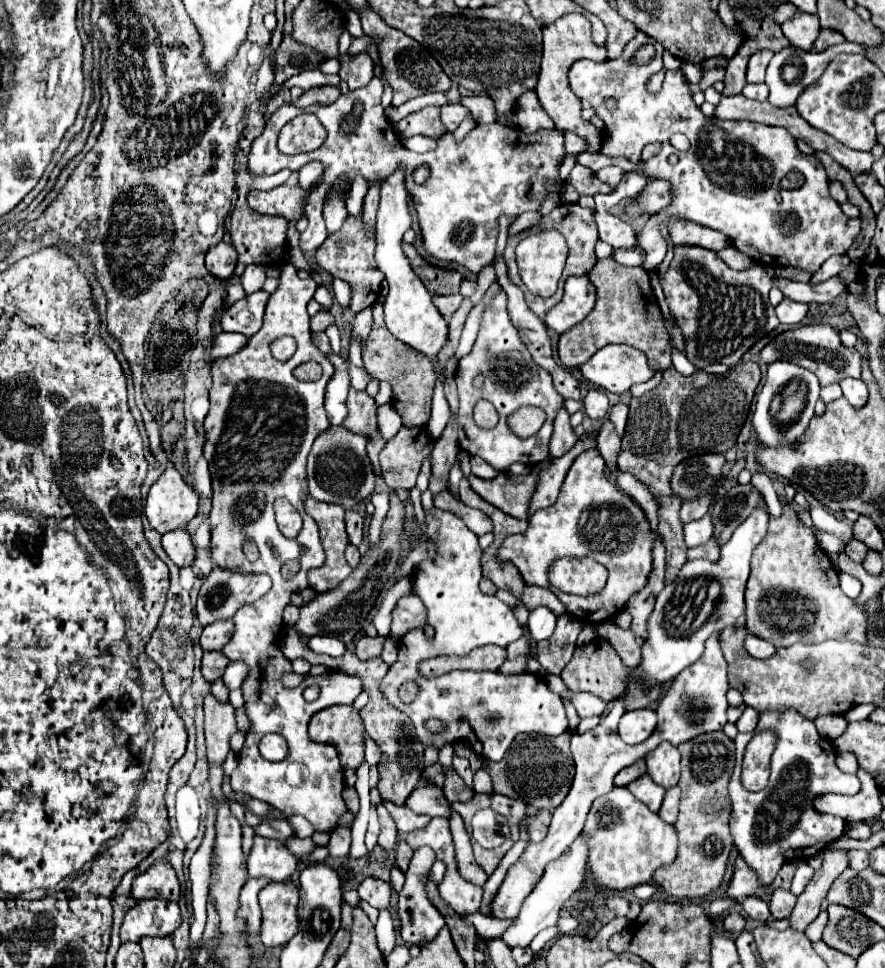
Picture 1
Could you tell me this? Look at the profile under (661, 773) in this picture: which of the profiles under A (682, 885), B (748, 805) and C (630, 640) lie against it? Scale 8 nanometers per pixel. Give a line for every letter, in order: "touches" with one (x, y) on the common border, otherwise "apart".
A: touches (680, 764)
B: apart
C: apart

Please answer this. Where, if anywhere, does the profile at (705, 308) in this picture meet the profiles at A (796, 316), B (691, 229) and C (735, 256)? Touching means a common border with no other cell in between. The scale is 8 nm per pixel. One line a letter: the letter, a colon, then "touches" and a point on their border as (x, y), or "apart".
A: touches (797, 301)
B: touches (697, 245)
C: touches (729, 265)

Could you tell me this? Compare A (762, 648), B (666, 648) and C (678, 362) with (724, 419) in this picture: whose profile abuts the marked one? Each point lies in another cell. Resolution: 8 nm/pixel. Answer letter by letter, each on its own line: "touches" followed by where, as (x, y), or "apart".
A: apart
B: touches (677, 574)
C: touches (681, 373)

